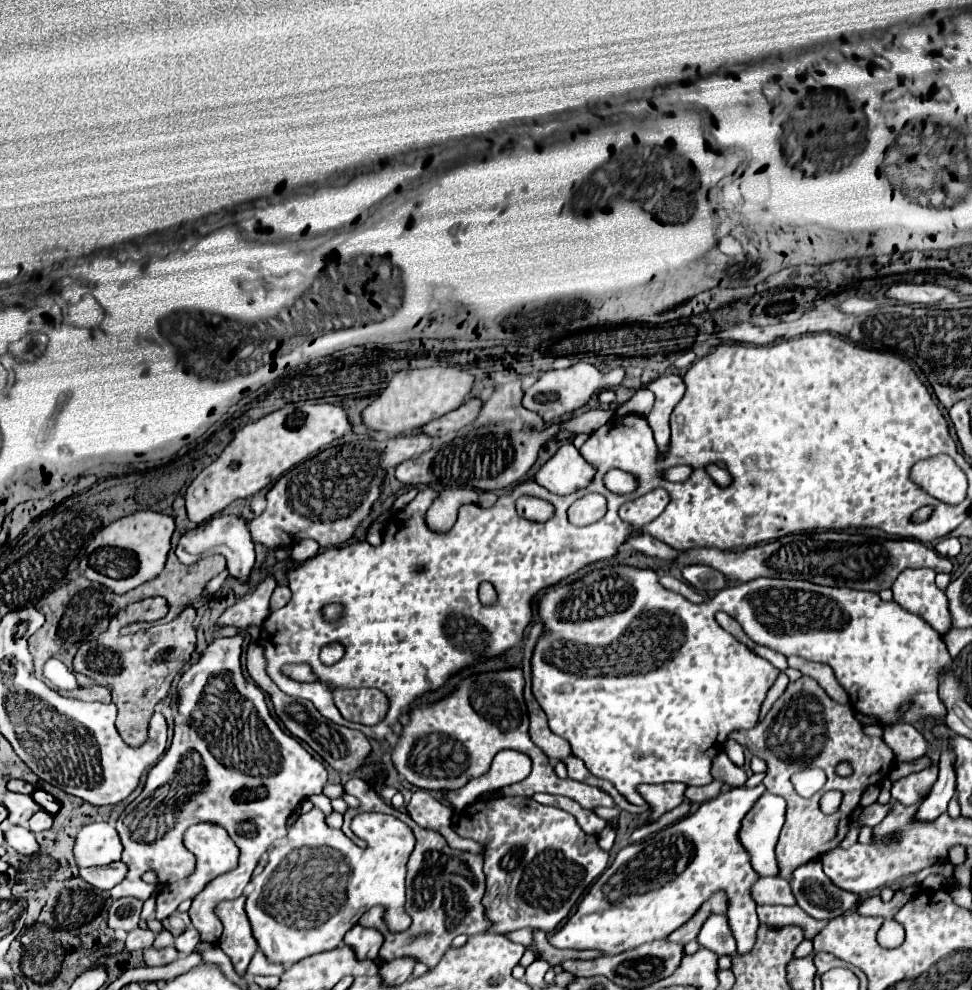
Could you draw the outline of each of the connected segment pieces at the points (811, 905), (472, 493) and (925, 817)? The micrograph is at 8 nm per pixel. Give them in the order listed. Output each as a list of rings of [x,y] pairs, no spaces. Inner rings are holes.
[[[820,858],[810,860],[808,864],[796,868],[790,886],[792,886],[792,892],[794,892],[794,896],[796,896],[798,906],[800,906],[808,916],[812,916],[812,918],[816,918],[816,920],[836,918],[836,916],[844,914],[846,910],[850,910],[850,908],[860,900],[856,894],[848,894],[848,892],[836,888],[836,886],[828,880],[828,876],[822,872],[822,862],[820,862]]]
[[[448,488],[442,490],[440,496],[432,502],[430,510],[426,512],[426,524],[434,532],[446,532],[456,522],[458,508],[462,504],[478,502],[478,492],[474,488]]]
[[[944,748],[942,756],[940,756],[940,764],[938,764],[940,776],[938,776],[934,788],[930,790],[928,798],[918,806],[914,818],[922,820],[922,822],[934,822],[934,818],[938,818],[940,814],[946,812],[948,802],[954,796],[954,784],[956,784],[956,774],[954,774],[952,762],[954,762],[954,754],[948,748]]]

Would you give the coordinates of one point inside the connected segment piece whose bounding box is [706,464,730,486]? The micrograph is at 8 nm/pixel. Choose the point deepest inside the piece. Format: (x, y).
(718, 474)

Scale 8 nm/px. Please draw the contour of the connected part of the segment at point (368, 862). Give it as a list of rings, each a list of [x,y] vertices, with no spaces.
[[[312,808],[310,812],[302,814],[288,830],[286,842],[270,850],[270,860],[264,872],[252,878],[254,890],[246,898],[246,914],[250,924],[254,926],[254,938],[258,942],[258,948],[270,962],[290,966],[306,956],[332,950],[338,944],[342,944],[342,936],[352,926],[356,926],[358,918],[374,904],[386,908],[384,920],[390,930],[394,932],[406,930],[410,926],[410,916],[406,916],[404,912],[404,878],[406,878],[406,862],[412,854],[412,848],[414,848],[412,830],[394,816],[384,816],[384,824],[380,822],[376,826],[376,842],[368,844],[368,848],[362,850],[350,838],[346,838],[342,830],[330,830],[324,822],[324,814],[318,808]]]

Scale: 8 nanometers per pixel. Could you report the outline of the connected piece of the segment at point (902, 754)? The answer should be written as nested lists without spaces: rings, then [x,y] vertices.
[[[912,724],[886,726],[882,738],[894,750],[898,762],[910,762],[926,754],[926,740]]]

